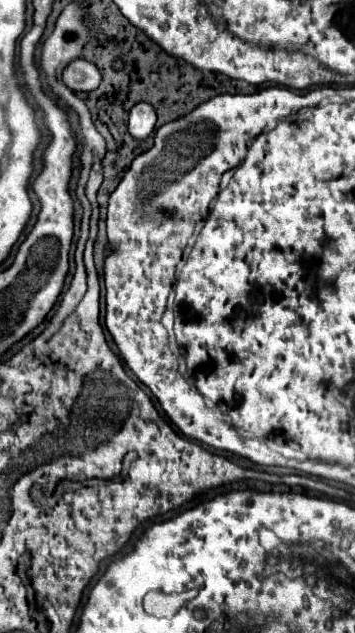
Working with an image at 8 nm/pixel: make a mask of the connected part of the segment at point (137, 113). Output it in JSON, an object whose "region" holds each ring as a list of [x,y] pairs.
{"region":[[[141,101],[141,103],[133,105],[133,109],[129,113],[129,133],[135,139],[145,139],[153,131],[155,121],[157,121],[155,109],[149,103]]]}

